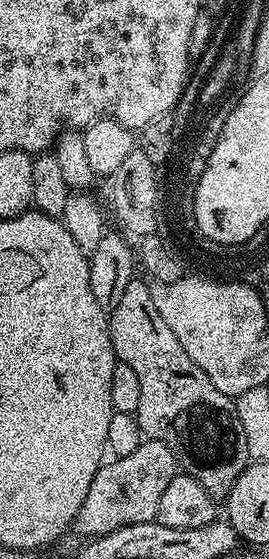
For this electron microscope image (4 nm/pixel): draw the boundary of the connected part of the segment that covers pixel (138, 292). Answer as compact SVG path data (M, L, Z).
M131 279L129 286L125 286L125 294L121 294L117 306L109 313L111 345L115 351L115 359L120 364L130 366L137 374L137 383L141 385L141 402L133 415L139 421L139 429L146 439L169 446L178 467L186 475L199 482L212 500L226 501L233 482L237 482L249 463L245 434L235 413L235 401L232 397L221 394L221 390L217 390L217 386L209 382L205 370L201 370L201 366L197 366L197 362L193 362L193 358L185 354L185 346L177 342L177 334L169 330L168 324L161 319L161 314L153 303L152 287L146 279L139 279Z

